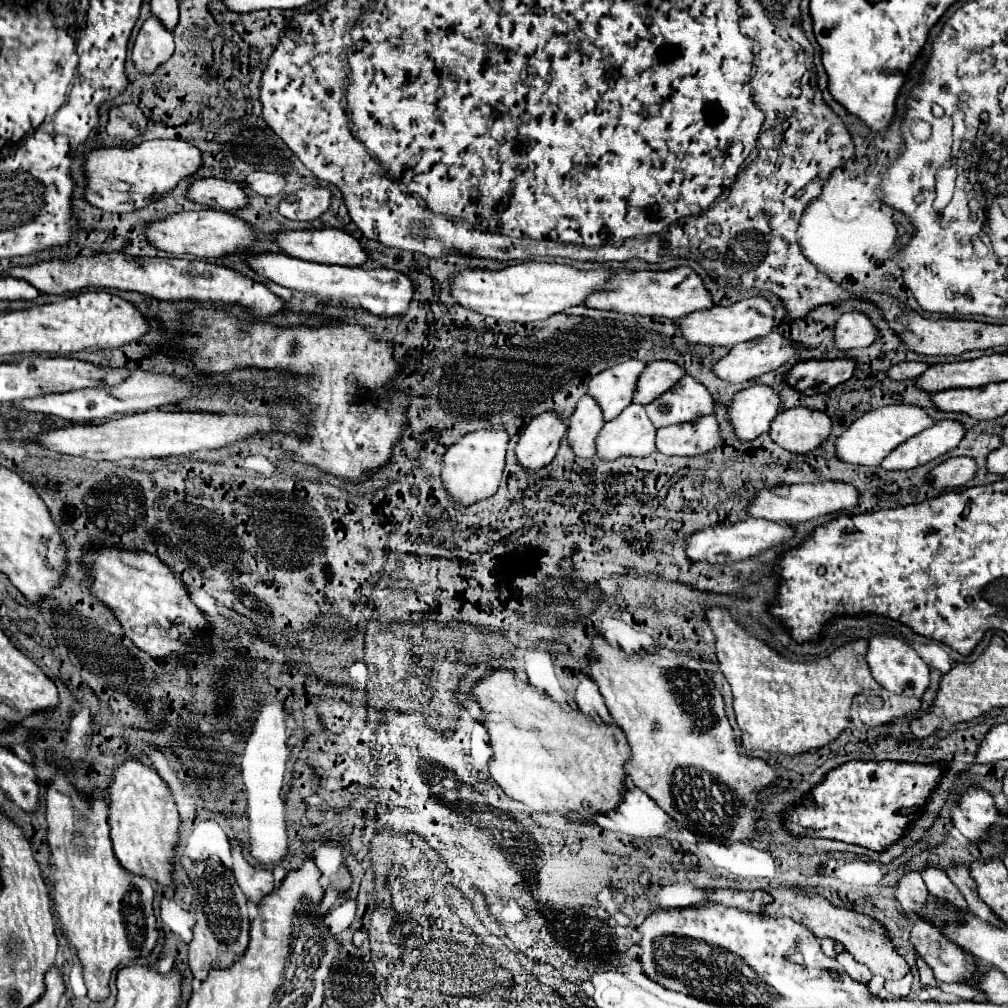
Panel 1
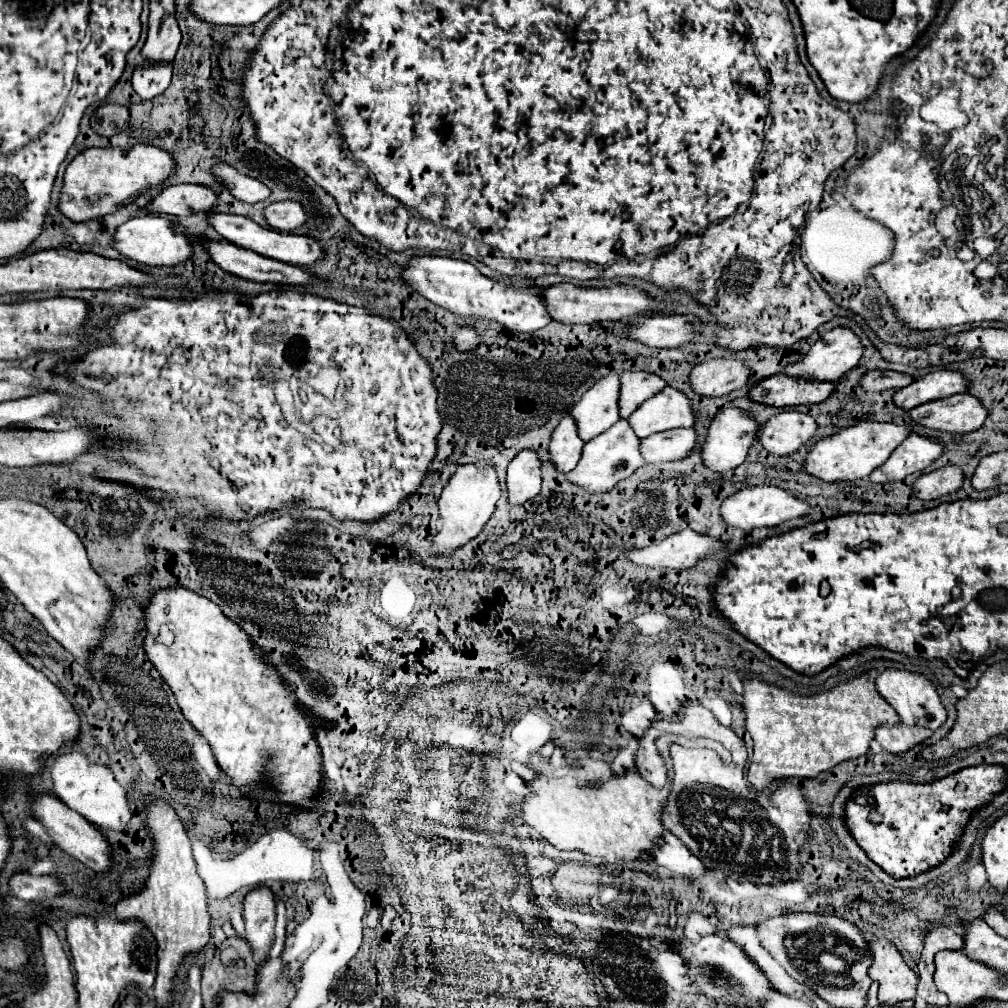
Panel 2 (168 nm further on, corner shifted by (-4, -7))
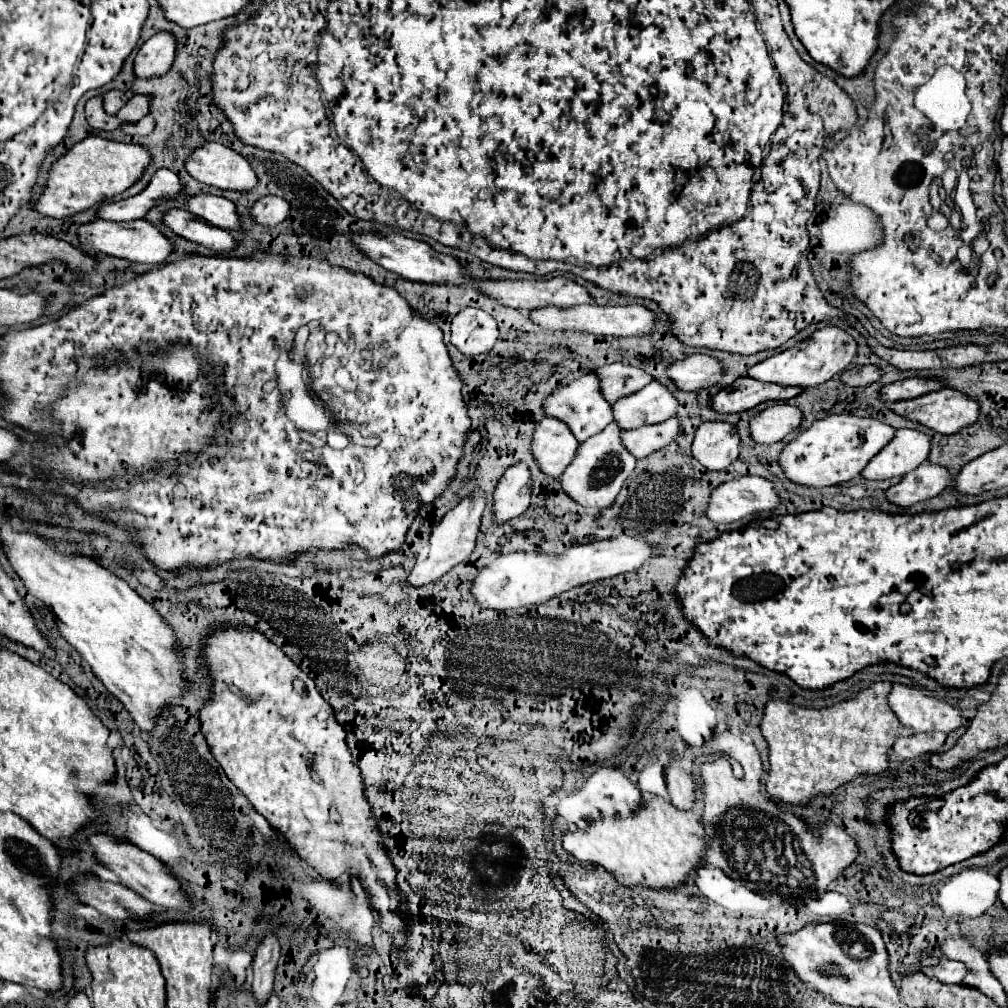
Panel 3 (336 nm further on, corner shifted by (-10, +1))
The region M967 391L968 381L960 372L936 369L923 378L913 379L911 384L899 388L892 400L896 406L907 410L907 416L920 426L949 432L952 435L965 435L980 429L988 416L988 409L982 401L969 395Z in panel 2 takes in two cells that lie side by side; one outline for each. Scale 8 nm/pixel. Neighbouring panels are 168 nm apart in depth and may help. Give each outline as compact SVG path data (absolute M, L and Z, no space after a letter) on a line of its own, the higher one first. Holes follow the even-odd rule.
M936 369L923 378L913 379L911 384L899 388L892 400L899 408L911 410L925 402L948 398L967 391L968 381L960 372Z
M969 392L938 398L907 410L907 416L920 426L952 435L965 435L984 425L988 409Z

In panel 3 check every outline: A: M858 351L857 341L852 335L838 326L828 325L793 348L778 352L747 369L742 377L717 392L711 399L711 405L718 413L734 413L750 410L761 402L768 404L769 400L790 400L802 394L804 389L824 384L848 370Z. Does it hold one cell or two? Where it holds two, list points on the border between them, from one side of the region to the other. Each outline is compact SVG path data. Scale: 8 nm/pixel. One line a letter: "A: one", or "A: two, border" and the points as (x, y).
A: two, border (745, 374), (762, 381), (781, 383), (783, 385), (800, 385), (805, 388)

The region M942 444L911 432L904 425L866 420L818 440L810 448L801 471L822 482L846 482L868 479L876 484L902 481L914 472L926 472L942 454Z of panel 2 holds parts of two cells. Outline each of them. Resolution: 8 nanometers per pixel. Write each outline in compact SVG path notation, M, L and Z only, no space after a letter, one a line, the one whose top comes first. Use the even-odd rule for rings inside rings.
M866 420L847 426L813 444L802 461L801 471L811 478L814 476L827 483L868 479L872 471L887 463L889 456L900 443L903 443L903 440L907 439L908 435L911 435L908 427L893 423Z
M911 432L889 456L887 463L871 472L868 480L884 484L895 480L902 481L914 472L926 472L927 466L936 461L942 451L942 444L938 441Z

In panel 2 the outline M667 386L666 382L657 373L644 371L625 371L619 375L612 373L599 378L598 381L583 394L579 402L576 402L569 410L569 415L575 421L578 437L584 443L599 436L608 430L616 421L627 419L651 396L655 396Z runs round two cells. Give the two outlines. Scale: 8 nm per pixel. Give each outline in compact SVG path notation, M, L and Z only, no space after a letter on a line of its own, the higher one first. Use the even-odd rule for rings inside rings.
M625 371L619 374L619 413L627 419L651 396L655 396L667 386L657 373L644 371Z
M612 373L599 378L569 410L575 421L578 437L584 443L608 430L620 420L619 375Z

